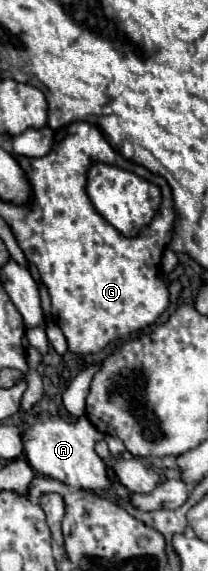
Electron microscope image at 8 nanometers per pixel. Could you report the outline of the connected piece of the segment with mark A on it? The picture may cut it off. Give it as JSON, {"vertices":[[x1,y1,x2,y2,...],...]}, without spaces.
{"vertices":[[38,413,22,429,22,443,24,443,26,459,30,455,28,463,38,475,60,479,74,487,90,489,96,493,110,489,108,467,102,463,102,459,94,451,96,441,102,437,104,435,86,417,80,417,76,423,66,423,60,417]]}

